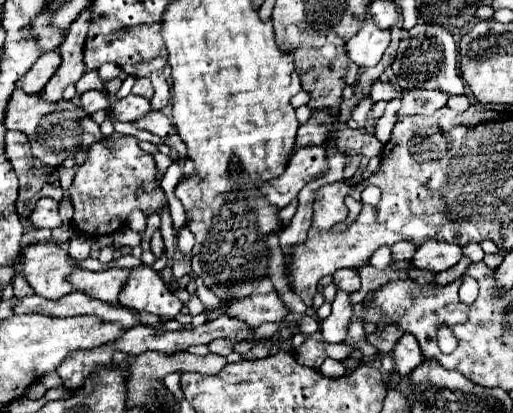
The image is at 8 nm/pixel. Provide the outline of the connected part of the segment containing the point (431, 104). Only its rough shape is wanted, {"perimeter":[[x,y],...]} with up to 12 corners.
{"perimeter":[[406,91],[398,117],[432,115],[446,107],[444,91]]}

